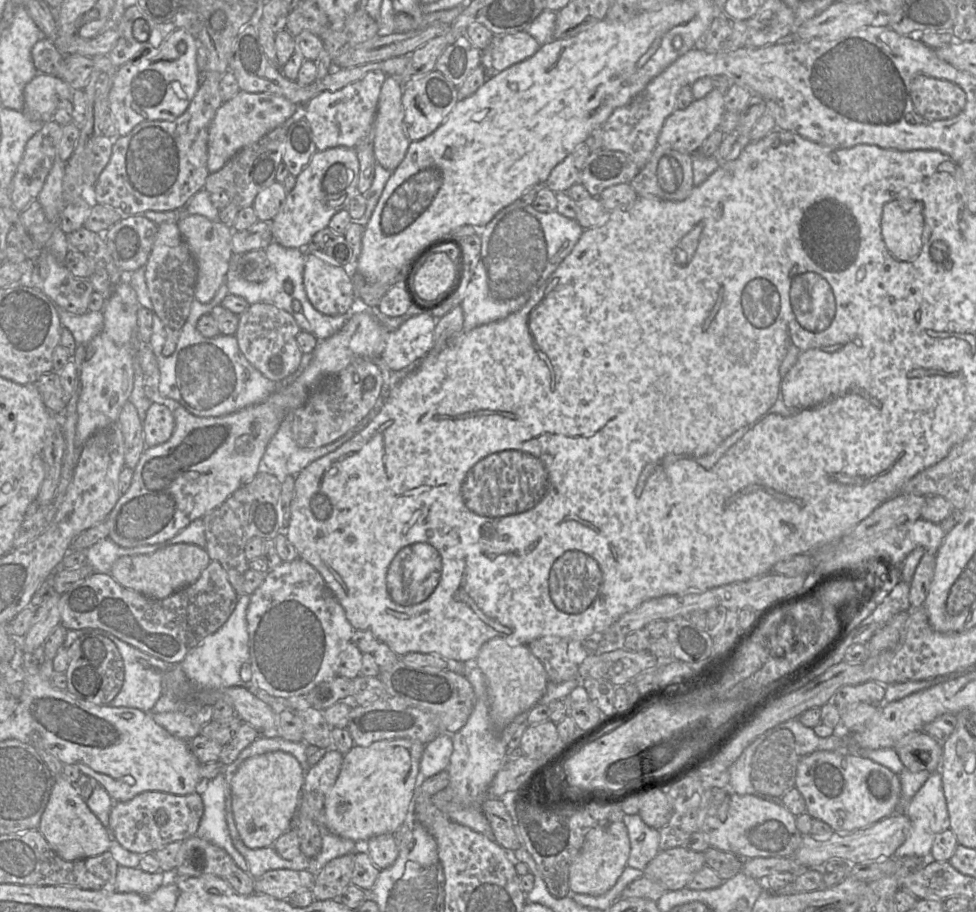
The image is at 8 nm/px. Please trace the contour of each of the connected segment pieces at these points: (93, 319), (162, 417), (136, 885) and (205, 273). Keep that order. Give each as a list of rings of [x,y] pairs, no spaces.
[[[58,307],[60,321],[73,335],[77,345],[87,345],[103,328],[103,311],[76,315]]]
[[[152,402],[143,421],[146,447],[154,447],[168,441],[174,428],[175,421],[169,408]]]
[[[119,866],[116,875],[116,891],[148,895],[164,885],[164,872],[147,873],[139,867]]]
[[[183,214],[177,225],[197,265],[195,299],[201,303],[208,303],[226,282],[226,274],[231,263],[231,240],[234,231],[220,221],[212,221],[198,214]]]

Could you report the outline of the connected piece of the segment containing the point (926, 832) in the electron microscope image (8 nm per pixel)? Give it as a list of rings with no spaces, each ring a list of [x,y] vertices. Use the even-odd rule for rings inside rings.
[[[939,771],[930,775],[921,789],[909,801],[905,813],[910,819],[911,831],[905,842],[897,848],[892,857],[917,856],[919,858],[929,859],[935,837],[950,828],[942,777]]]

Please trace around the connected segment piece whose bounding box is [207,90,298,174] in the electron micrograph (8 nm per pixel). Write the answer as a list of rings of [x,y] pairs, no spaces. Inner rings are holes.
[[[240,90],[232,99],[221,105],[209,127],[207,160],[209,173],[217,172],[240,150],[256,143],[270,131],[283,125],[297,109],[296,104],[282,96]]]

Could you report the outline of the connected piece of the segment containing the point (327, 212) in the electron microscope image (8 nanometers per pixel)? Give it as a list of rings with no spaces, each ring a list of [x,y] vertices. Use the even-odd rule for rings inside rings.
[[[334,147],[324,151],[316,151],[310,163],[296,177],[296,185],[286,196],[286,200],[278,214],[271,221],[273,241],[286,248],[305,249],[312,237],[320,230],[328,227],[331,218],[347,207],[358,193],[359,160],[354,148]]]

